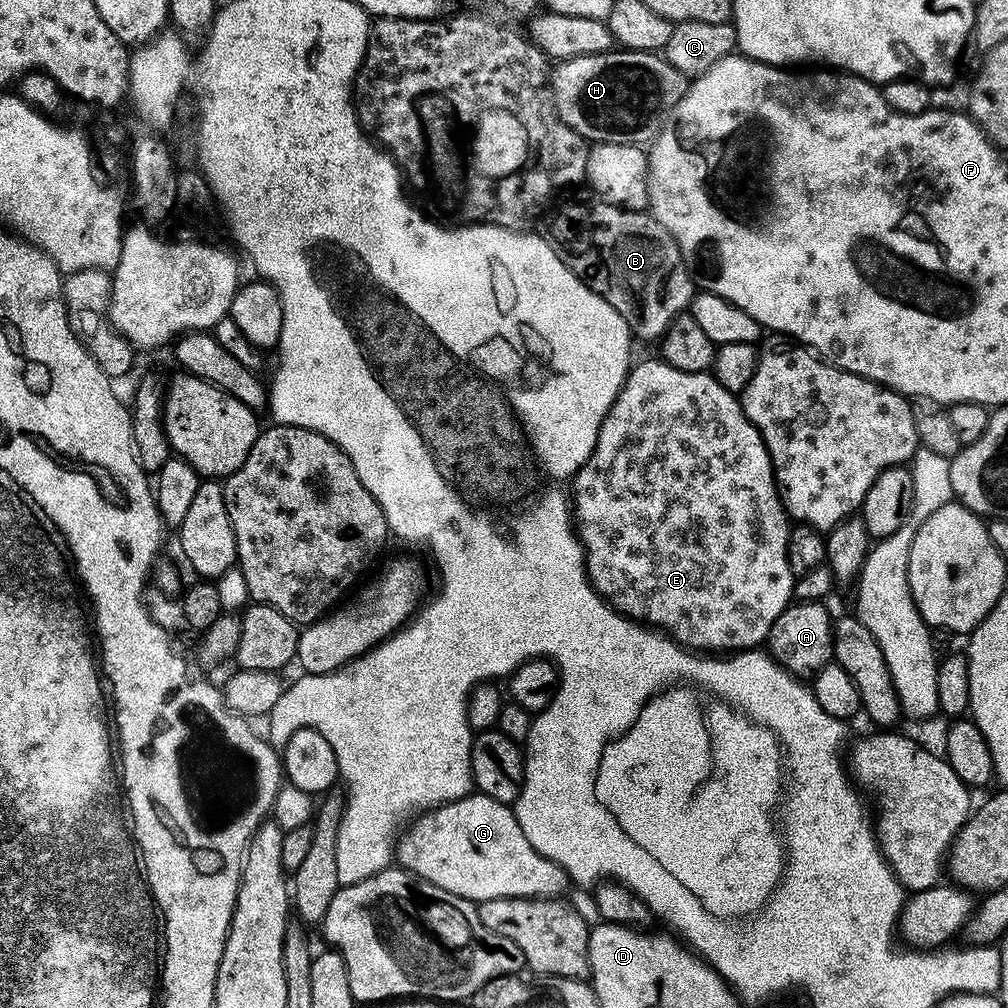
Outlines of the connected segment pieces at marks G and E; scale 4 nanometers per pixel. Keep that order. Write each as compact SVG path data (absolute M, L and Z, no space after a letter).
M471 794L464 799L425 811L421 816L424 817L409 830L408 837L395 845L395 855L407 871L415 872L421 880L428 880L442 890L450 890L450 894L458 894L473 902L503 896L535 897L535 880L542 887L548 888L552 879L558 875L556 865L539 856L534 846L530 846L526 834L522 834L522 826L516 820L515 811L507 804L492 800L483 794Z
M655 359L656 360L644 360L637 368L635 365L635 367L629 371L627 380L625 380L624 385L620 387L620 393L617 394L616 400L609 406L608 413L603 422L600 423L600 433L596 438L594 450L586 463L580 467L578 473L578 480L581 480L581 482L584 483L580 488L580 492L585 496L584 516L588 519L584 524L584 532L582 528L582 531L579 533L580 543L584 545L584 567L588 573L588 580L593 588L595 588L617 612L637 622L643 622L653 629L663 630L665 633L670 634L671 639L675 640L677 644L681 644L689 650L695 650L697 653L701 654L733 654L755 649L757 646L763 645L765 641L767 641L768 632L774 626L778 614L782 614L782 610L786 610L788 605L793 603L794 600L794 577L788 562L790 517L788 513L784 511L784 504L780 500L780 492L776 488L776 478L772 475L772 459L766 450L766 446L762 442L760 431L746 418L746 414L742 410L737 393L723 388L711 371L687 372L686 370L678 370L674 366L665 364L663 359Z

